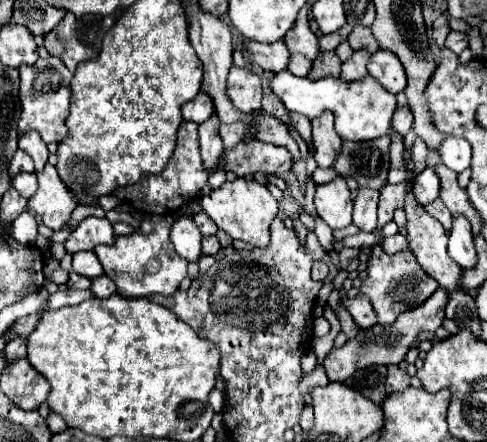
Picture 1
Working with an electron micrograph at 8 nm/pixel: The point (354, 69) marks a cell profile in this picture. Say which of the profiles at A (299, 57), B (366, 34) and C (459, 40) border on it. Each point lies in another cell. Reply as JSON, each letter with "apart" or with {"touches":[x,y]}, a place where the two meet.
{"A":"apart","B":{"touches":[364,50]},"C":"apart"}

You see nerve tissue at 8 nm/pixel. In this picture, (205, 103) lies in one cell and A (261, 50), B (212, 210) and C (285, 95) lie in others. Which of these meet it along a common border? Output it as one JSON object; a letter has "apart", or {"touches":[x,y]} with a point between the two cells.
{"A":"apart","B":"apart","C":"apart"}

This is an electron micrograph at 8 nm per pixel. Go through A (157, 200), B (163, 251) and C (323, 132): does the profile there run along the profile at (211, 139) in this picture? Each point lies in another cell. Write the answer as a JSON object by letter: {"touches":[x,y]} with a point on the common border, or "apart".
{"A":{"touches":[199,151]},"B":"apart","C":"apart"}

